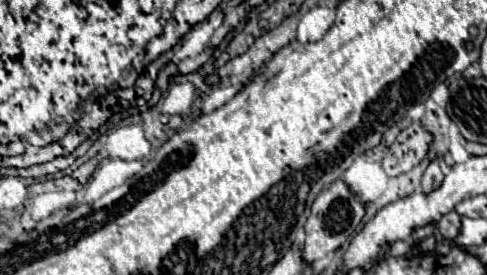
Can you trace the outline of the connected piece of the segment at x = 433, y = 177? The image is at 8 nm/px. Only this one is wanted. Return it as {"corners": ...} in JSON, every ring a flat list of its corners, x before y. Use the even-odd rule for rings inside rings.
{"corners":[[434,158,434,160,428,164,428,168,426,168,424,176,422,176,422,190,424,190,424,192,426,192,426,190,434,190,434,186,438,186,438,182,442,182,442,178,444,178,444,174,442,174,442,170,440,170,440,160]]}

